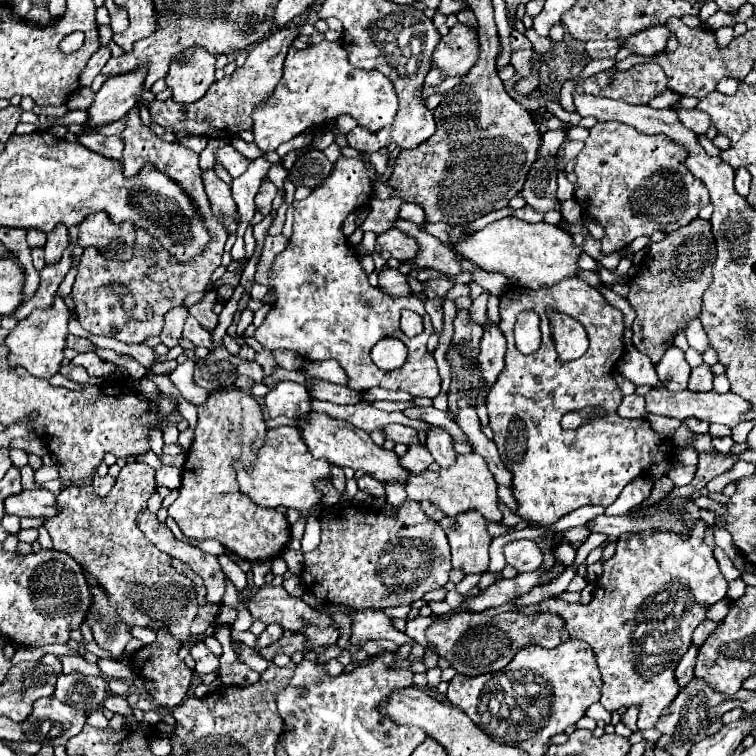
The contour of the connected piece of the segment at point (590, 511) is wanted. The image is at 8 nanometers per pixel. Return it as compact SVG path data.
M596 505L580 507L576 511L568 513L566 517L562 517L556 525L550 527L550 531L566 531L566 529L572 529L572 527L578 527L578 525L586 525L586 523L590 523L594 517L598 517L602 513L604 513L604 507L596 507Z

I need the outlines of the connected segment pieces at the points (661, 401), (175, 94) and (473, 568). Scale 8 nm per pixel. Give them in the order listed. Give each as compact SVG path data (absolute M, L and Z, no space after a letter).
M656 387L652 389L648 395L646 395L646 411L648 413L654 413L654 415L664 415L664 417L674 417L674 419L688 419L688 417L698 417L702 421L708 421L708 423L722 423L726 427L734 427L740 423L740 415L750 411L750 403L742 401L738 395L734 393L714 393L714 391L708 391L708 393L694 393L694 391L678 391L678 393L672 393L664 387Z
M194 47L186 51L186 57L188 63L172 63L170 73L166 77L166 87L172 89L172 99L176 103L198 101L216 79L216 57L212 53L202 47Z
M476 511L464 515L444 517L440 527L446 531L452 547L452 565L466 573L488 571L488 547L492 537L488 533L488 521Z

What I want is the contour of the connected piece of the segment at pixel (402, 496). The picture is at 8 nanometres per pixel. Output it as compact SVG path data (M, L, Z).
M384 483L386 487L386 499L390 505L400 505L404 503L408 497L406 497L406 491L404 491L404 485L400 483Z

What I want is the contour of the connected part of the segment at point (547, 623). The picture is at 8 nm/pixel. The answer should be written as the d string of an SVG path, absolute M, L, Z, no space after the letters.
M464 611L460 615L452 615L448 621L434 621L434 625L426 631L430 643L436 645L440 657L448 659L450 665L462 675L482 675L504 669L520 649L530 645L540 645L546 649L558 647L568 641L570 635L564 629L564 621L554 613L542 615L518 615L518 613L502 613L498 617L488 619L484 613Z

